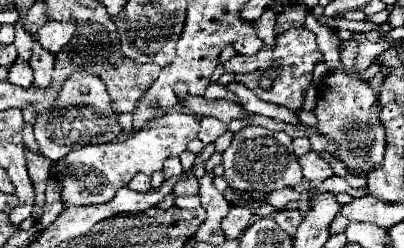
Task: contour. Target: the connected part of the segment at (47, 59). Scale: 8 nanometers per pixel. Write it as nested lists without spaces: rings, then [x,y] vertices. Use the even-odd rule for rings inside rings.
[[[35,42],[35,46],[31,48],[31,58],[29,58],[29,66],[35,72],[33,86],[37,86],[37,88],[47,88],[49,86],[51,72],[53,72],[53,62],[55,62],[55,54],[51,54],[49,50],[43,50],[43,46],[39,46]]]

